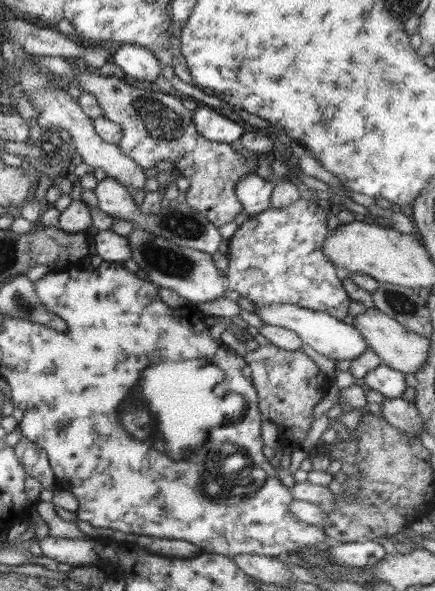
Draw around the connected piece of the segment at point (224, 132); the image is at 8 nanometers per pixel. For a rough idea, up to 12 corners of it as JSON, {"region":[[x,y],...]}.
{"region":[[203,104],[193,113],[197,132],[230,144],[242,125]]}

